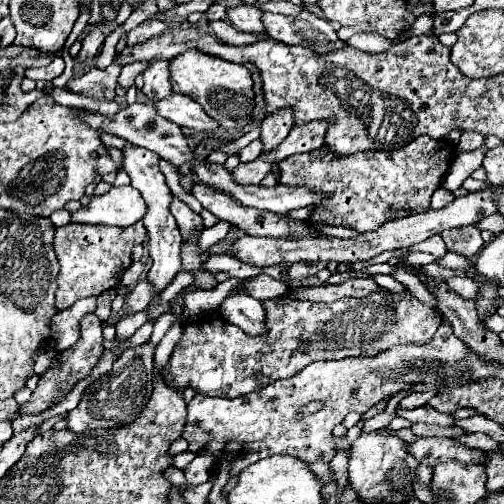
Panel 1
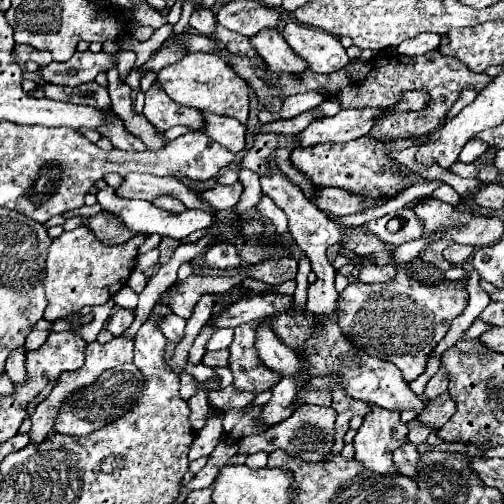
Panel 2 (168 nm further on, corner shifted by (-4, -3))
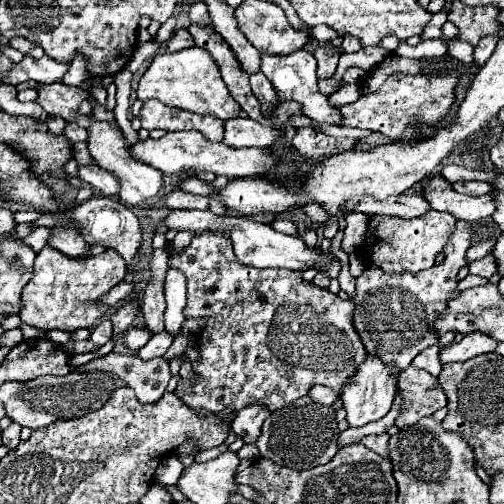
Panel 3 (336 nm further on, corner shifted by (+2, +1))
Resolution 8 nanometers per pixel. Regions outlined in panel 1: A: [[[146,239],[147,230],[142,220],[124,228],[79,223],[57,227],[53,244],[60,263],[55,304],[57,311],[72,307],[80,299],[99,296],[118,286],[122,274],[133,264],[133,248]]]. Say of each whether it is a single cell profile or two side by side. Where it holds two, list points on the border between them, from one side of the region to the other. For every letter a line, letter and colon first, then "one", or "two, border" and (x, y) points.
A: one

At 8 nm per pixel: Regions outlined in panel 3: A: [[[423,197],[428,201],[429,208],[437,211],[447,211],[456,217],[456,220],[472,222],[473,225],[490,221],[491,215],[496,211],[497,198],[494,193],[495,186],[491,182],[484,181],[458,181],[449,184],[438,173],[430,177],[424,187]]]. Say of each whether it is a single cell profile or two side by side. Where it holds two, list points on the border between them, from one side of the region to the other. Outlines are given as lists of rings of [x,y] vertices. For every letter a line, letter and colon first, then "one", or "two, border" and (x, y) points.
A: two, border (451, 184), (450, 186), (454, 190), (472, 196), (493, 192)

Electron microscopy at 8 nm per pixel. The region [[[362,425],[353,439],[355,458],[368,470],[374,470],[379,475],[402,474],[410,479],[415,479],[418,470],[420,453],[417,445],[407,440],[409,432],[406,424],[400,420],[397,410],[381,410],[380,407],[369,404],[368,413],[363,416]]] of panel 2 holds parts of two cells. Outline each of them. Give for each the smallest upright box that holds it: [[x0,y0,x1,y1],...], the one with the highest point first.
[[353,404,409,475],[392,440,421,479]]

